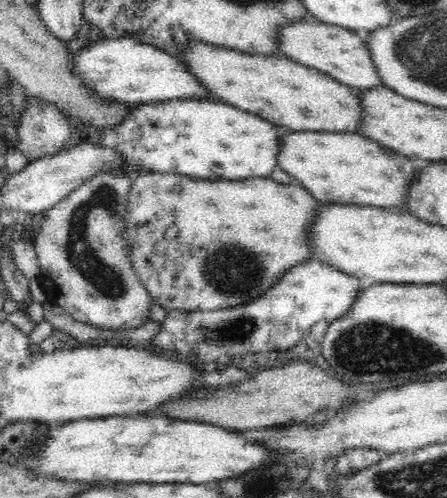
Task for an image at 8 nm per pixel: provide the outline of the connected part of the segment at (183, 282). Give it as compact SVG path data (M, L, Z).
M147 172L133 178L131 182L123 237L125 237L127 244L131 244L129 246L129 257L131 257L131 263L133 263L133 271L137 273L138 278L140 278L157 305L168 312L171 310L213 311L223 308L229 309L247 305L252 300L260 298L282 278L283 272L311 259L313 247L309 245L309 226L315 222L315 216L317 216L317 210L321 208L321 204L322 202L315 199L300 183L291 182L285 185L276 182L270 176L243 180L214 181L193 178L174 172Z

